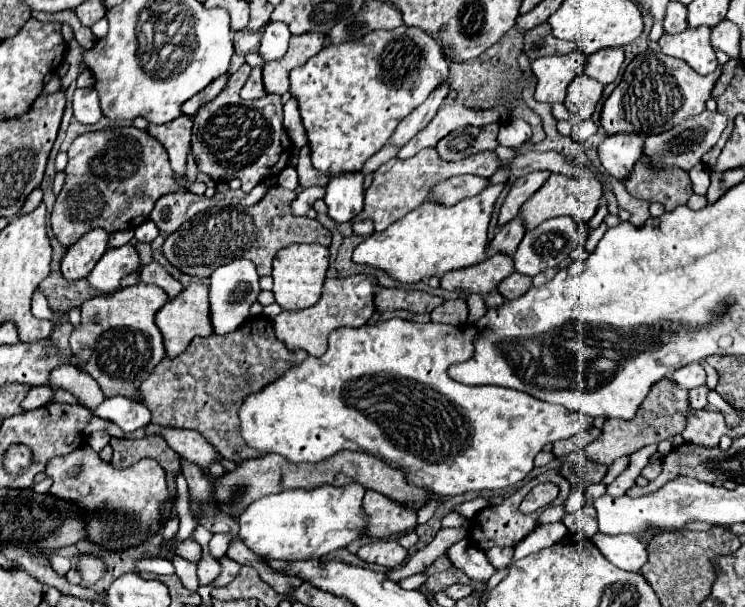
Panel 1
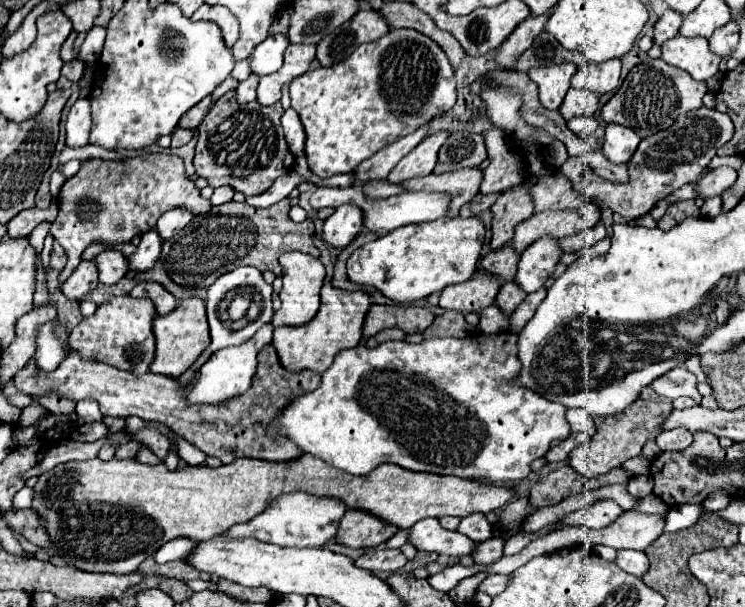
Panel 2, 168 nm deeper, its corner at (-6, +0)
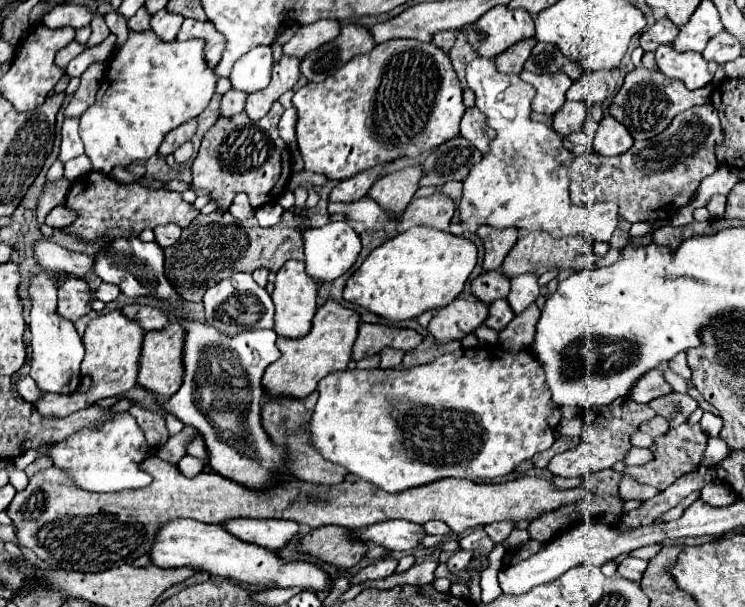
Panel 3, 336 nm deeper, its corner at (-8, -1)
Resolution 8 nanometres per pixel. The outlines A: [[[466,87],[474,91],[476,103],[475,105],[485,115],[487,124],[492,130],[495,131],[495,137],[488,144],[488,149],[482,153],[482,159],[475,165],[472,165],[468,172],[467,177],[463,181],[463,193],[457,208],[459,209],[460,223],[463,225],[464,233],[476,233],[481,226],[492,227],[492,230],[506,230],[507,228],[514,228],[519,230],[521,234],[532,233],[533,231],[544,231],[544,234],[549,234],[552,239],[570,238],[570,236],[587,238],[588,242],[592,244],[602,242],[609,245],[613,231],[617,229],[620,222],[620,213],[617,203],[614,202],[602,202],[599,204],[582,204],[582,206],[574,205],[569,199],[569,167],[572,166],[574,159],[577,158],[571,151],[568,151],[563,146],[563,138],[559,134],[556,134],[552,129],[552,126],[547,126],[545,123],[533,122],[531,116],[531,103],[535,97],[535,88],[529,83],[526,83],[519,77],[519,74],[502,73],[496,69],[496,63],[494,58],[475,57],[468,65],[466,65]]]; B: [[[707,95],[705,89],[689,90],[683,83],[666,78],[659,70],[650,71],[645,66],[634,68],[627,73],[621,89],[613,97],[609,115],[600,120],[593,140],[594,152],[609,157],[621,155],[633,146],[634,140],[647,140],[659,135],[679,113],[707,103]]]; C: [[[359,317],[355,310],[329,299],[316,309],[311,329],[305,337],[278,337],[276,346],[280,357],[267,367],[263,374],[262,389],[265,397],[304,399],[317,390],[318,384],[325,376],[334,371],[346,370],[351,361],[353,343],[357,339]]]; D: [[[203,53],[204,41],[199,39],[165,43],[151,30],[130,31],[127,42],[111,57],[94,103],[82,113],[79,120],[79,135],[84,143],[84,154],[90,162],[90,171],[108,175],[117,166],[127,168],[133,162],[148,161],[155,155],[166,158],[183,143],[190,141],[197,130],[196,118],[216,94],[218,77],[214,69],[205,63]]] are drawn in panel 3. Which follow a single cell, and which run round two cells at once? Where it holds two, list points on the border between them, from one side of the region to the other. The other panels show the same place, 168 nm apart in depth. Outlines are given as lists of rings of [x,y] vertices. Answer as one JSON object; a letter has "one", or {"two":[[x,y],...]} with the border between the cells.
{"A":"one","B":{"two":[[609,114],[625,127],[633,140]]},"C":"one","D":{"two":[[195,119],[193,118],[172,130],[160,143],[156,154]]}}

